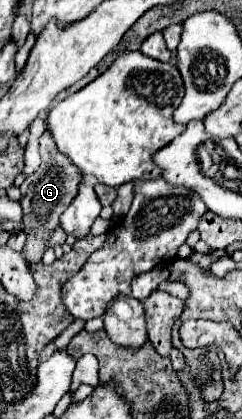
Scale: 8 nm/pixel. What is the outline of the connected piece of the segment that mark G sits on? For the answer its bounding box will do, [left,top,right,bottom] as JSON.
[19,131,83,261]

